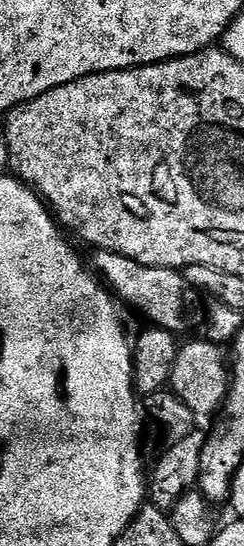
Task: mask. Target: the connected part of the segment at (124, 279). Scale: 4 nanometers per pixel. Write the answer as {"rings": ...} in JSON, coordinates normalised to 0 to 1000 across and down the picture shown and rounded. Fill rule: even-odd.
{"rings":[[[414,454],[389,456],[373,465],[381,467],[377,484],[369,476],[373,496],[422,515],[480,551],[504,553],[512,549],[533,562],[561,564],[607,584],[611,595],[672,601],[709,612],[742,612],[738,608],[762,606],[783,597],[787,557],[770,551],[779,526],[754,509],[750,496],[664,487],[582,487],[582,480],[549,480],[549,473],[500,473],[500,465],[467,465]]]}

